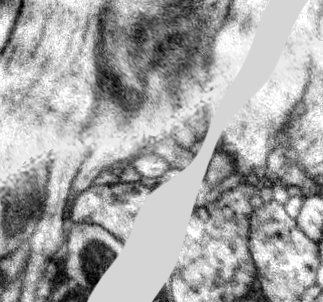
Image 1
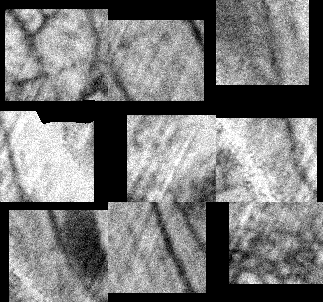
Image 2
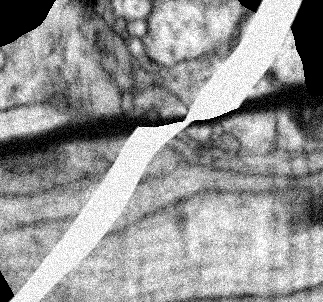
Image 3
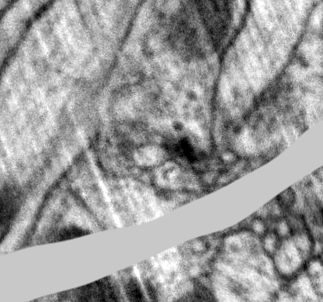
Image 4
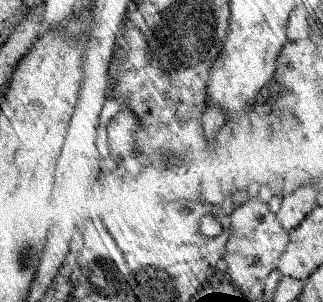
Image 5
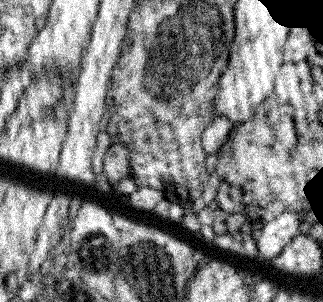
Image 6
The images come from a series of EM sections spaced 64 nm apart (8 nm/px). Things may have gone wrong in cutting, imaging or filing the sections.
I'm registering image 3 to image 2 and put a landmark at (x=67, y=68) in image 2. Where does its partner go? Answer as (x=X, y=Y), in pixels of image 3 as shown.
(x=204, y=17)

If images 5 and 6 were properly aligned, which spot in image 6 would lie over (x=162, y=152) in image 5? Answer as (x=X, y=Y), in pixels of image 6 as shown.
(x=161, y=176)

